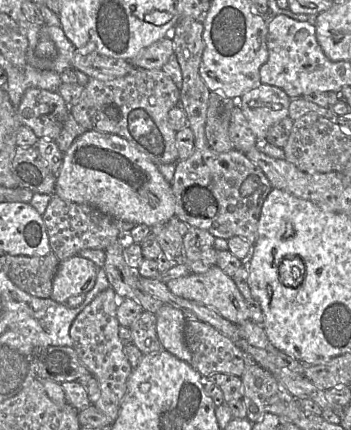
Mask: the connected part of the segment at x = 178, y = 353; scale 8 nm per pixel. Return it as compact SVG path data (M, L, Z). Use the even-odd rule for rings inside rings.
M163 305L156 313L156 330L163 350L192 364L191 352L184 338L186 317L182 311Z

